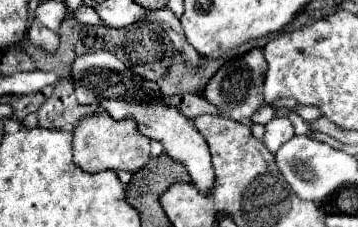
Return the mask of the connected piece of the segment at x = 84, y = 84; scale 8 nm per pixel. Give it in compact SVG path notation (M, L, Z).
M93 52L93 54L85 54L79 56L73 62L73 76L71 76L73 84L75 84L75 94L77 94L77 102L81 104L105 104L105 110L115 118L135 118L139 124L139 130L157 142L163 142L165 154L169 154L173 160L181 162L187 170L187 174L191 176L193 186L203 192L209 194L209 190L213 188L215 182L215 170L211 164L211 154L207 148L205 138L201 138L199 130L193 126L193 122L189 118L185 118L177 106L169 106L163 102L161 96L155 96L155 86L157 82L145 80L143 76L133 74L129 68L123 68L123 62L117 60L111 52Z

